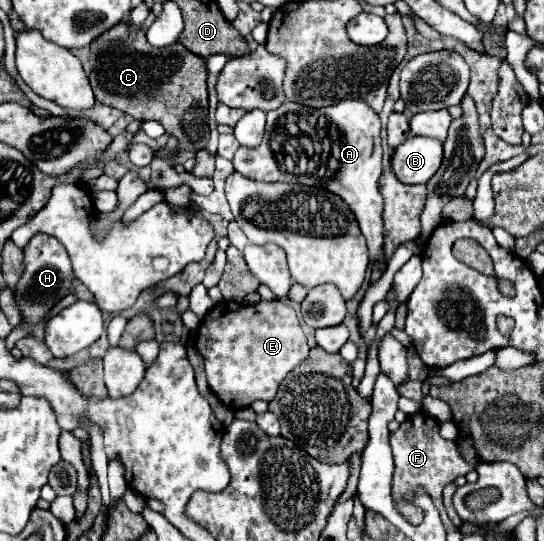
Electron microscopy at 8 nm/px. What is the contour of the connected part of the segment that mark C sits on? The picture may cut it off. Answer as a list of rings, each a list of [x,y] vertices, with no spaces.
[[[126,21],[98,37],[98,49],[90,55],[90,85],[94,97],[116,107],[134,119],[154,119],[164,125],[166,133],[178,139],[178,151],[198,151],[206,147],[208,125],[208,93],[204,77],[204,59],[196,57],[180,43],[168,49],[148,45],[142,31],[128,33]]]

